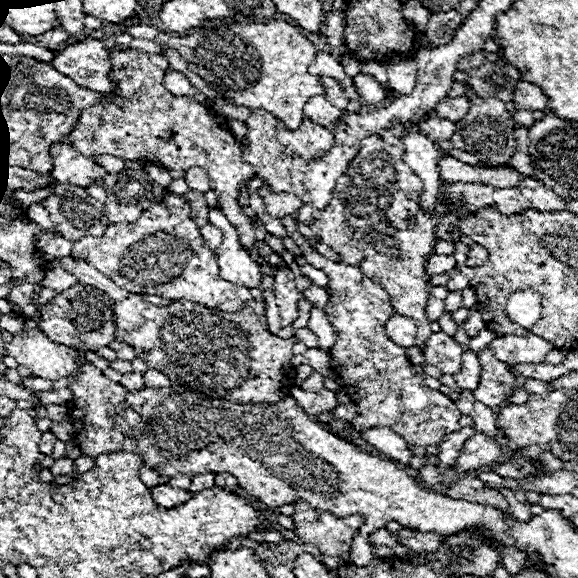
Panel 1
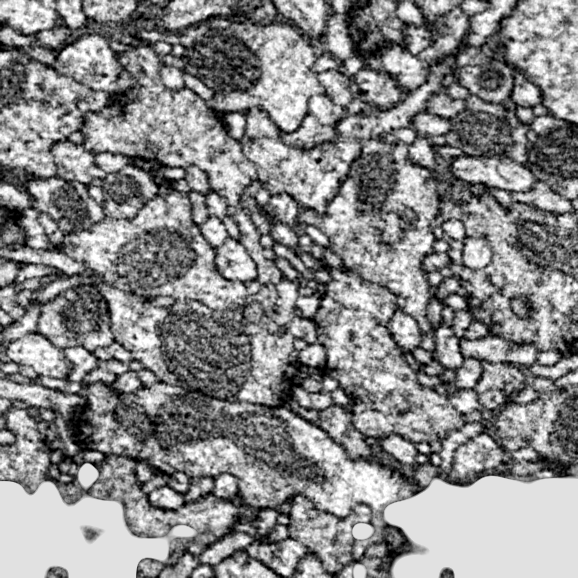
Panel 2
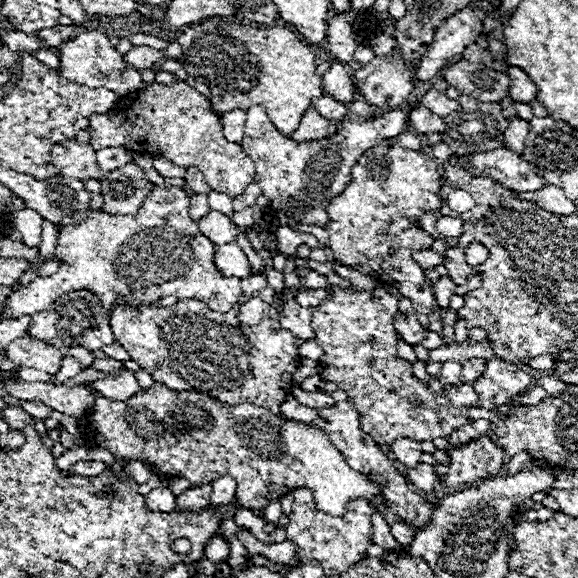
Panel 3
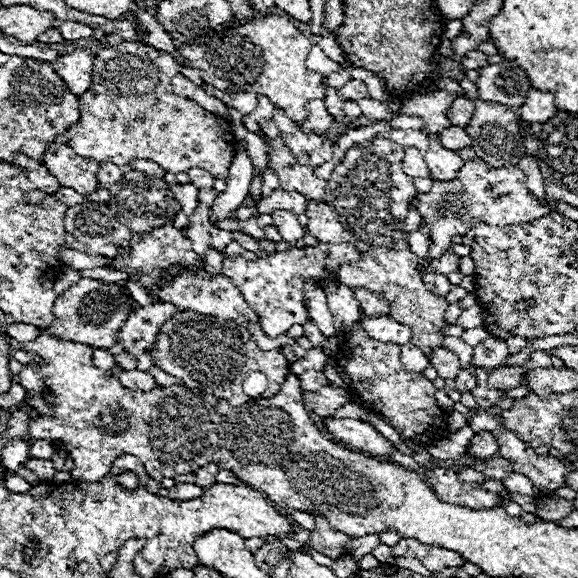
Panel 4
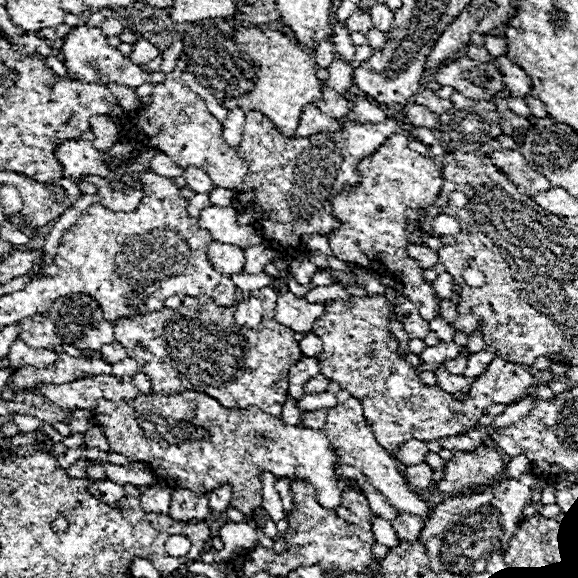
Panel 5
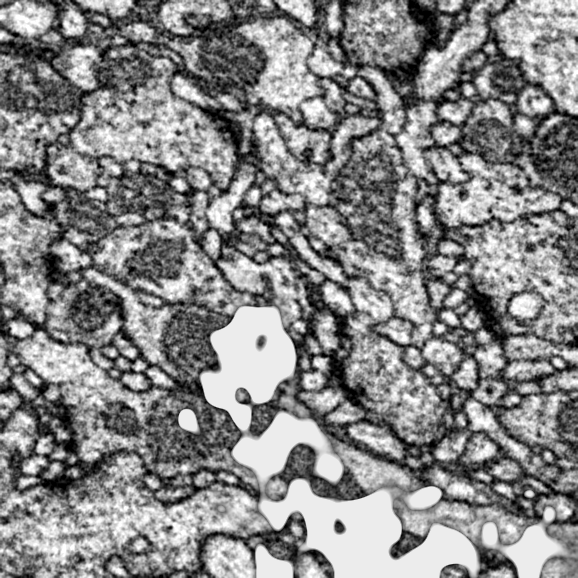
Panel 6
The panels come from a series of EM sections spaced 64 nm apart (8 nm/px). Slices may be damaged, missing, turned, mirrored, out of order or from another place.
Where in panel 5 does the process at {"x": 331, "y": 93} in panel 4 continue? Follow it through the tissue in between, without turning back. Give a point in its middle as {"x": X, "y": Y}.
{"x": 341, "y": 76}

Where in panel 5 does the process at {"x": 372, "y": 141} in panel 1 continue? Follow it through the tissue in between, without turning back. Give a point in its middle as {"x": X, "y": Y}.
{"x": 374, "y": 234}

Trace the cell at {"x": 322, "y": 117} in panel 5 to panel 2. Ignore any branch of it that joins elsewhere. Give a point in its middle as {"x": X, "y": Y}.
{"x": 312, "y": 133}

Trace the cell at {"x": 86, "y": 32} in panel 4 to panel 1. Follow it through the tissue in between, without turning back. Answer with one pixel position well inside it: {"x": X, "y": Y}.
{"x": 69, "y": 11}

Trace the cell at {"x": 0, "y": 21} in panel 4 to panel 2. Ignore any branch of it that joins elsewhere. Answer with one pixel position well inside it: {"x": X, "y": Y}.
{"x": 32, "y": 16}

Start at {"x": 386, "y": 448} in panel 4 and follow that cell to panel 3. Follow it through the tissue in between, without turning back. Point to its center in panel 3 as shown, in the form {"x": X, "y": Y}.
{"x": 410, "y": 452}

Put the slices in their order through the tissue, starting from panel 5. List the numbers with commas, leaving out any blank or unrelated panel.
5, 3, 2, 1, 6, 4

